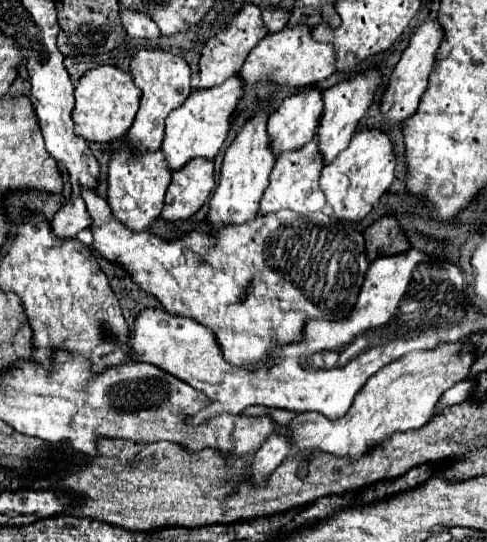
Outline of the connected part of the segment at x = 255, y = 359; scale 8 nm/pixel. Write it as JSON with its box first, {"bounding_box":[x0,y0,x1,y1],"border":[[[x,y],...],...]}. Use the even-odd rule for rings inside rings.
{"bounding_box":[92,210,368,366],"border":[[[280,210],[276,214],[256,216],[244,226],[226,226],[212,236],[194,230],[174,242],[160,240],[150,232],[132,232],[116,220],[94,224],[92,234],[92,246],[104,258],[120,264],[134,282],[154,294],[170,314],[192,318],[210,328],[220,342],[226,362],[232,366],[260,366],[276,346],[294,344],[304,338],[304,326],[312,318],[348,318],[368,270],[362,232],[330,218],[326,212],[304,216],[292,210]]]}

